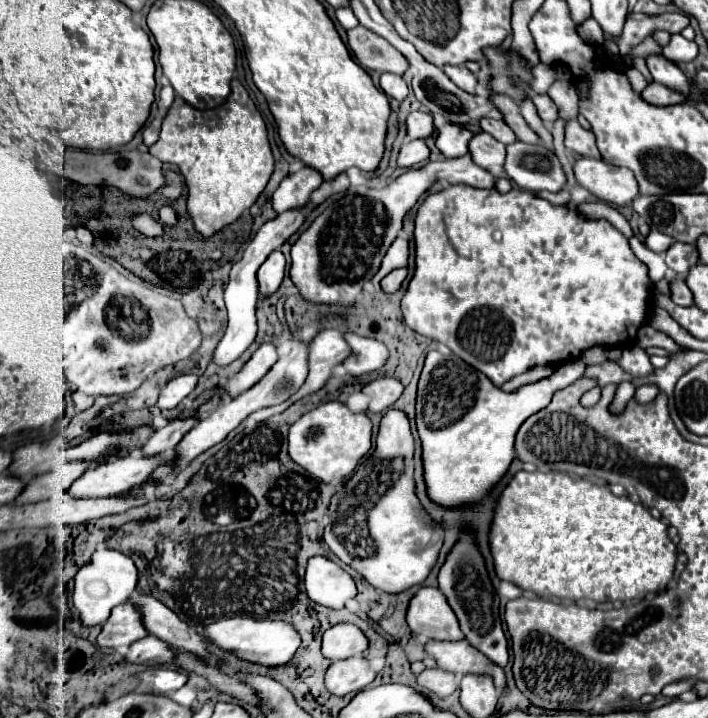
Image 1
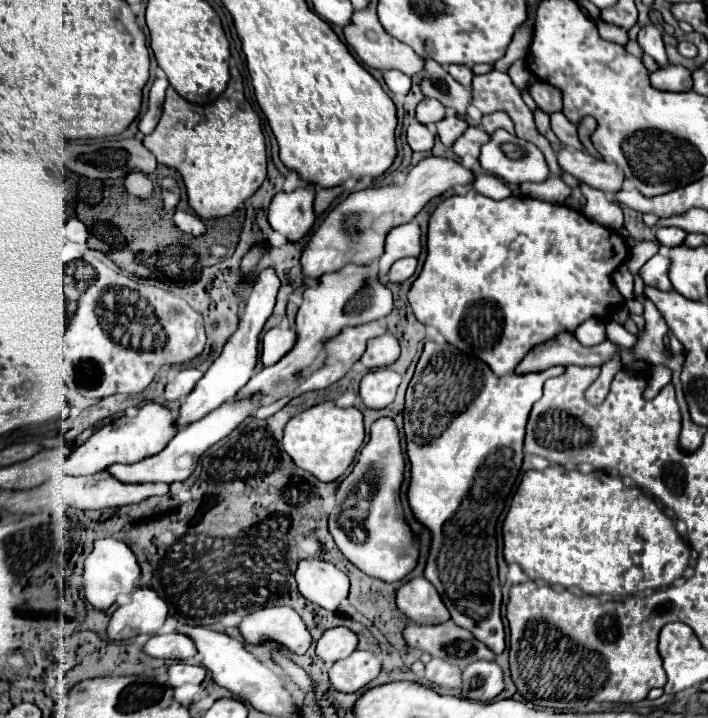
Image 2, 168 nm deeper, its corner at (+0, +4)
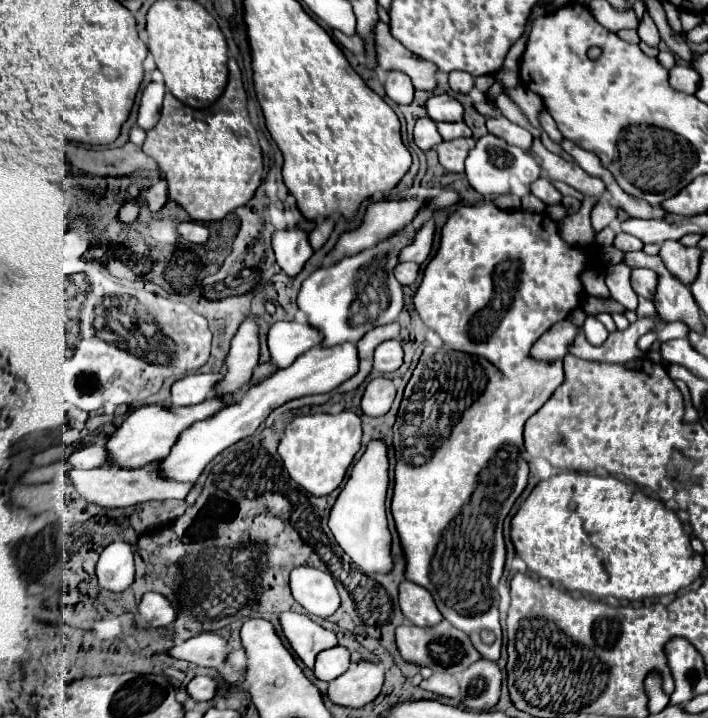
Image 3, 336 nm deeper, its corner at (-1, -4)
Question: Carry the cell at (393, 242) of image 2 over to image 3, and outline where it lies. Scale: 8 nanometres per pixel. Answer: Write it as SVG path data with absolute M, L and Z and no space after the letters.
M429 218L413 236L413 240L399 252L399 262L425 262L431 246L433 246L433 232L435 232L435 222L433 218Z

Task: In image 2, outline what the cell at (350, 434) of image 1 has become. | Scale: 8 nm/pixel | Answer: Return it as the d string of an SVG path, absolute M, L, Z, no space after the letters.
M322 402L294 416L284 428L284 450L294 464L310 472L320 482L340 478L352 464L354 454L364 442L364 422L358 408L338 408L334 402Z

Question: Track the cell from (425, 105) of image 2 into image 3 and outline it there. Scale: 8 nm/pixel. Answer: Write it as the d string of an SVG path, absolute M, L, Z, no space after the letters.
M433 96L427 100L427 116L433 122L459 122L463 118L463 106L451 96Z

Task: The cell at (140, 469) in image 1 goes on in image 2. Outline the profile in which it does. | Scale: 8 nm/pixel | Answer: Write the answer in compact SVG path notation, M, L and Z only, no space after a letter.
M254 394L250 398L242 398L242 400L230 400L226 404L222 404L218 410L210 412L208 416L204 416L202 420L196 420L194 424L186 424L184 428L178 430L178 434L166 444L166 448L142 462L136 464L112 464L108 468L108 472L128 484L142 484L142 482L178 482L178 480L186 480L194 470L196 464L200 460L200 456L214 446L216 442L220 442L222 438L226 438L234 428L238 428L238 424L242 424L246 418L252 416L252 412L262 404L262 394Z

